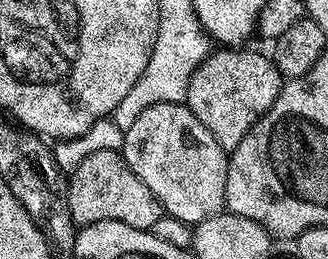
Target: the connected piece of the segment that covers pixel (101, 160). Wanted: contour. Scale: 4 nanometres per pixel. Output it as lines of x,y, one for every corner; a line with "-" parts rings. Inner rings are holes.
97,150
97,154
89,154
89,158
85,158
77,170
70,172
65,191
69,214
76,226
108,220
150,230
153,222
165,214
153,190
149,190
149,186
145,186
145,182
141,182
133,170
129,170
122,151

